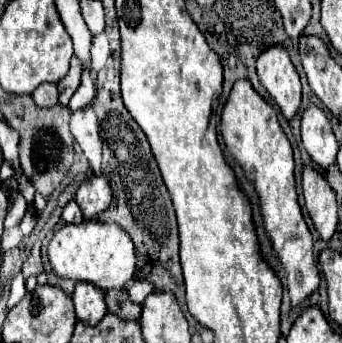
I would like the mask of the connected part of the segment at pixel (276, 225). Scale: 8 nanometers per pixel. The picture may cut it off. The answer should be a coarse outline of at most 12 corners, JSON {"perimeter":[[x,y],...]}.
{"perimeter":[[238,79],[222,111],[234,159],[252,171],[292,305],[320,283],[272,105]]}

